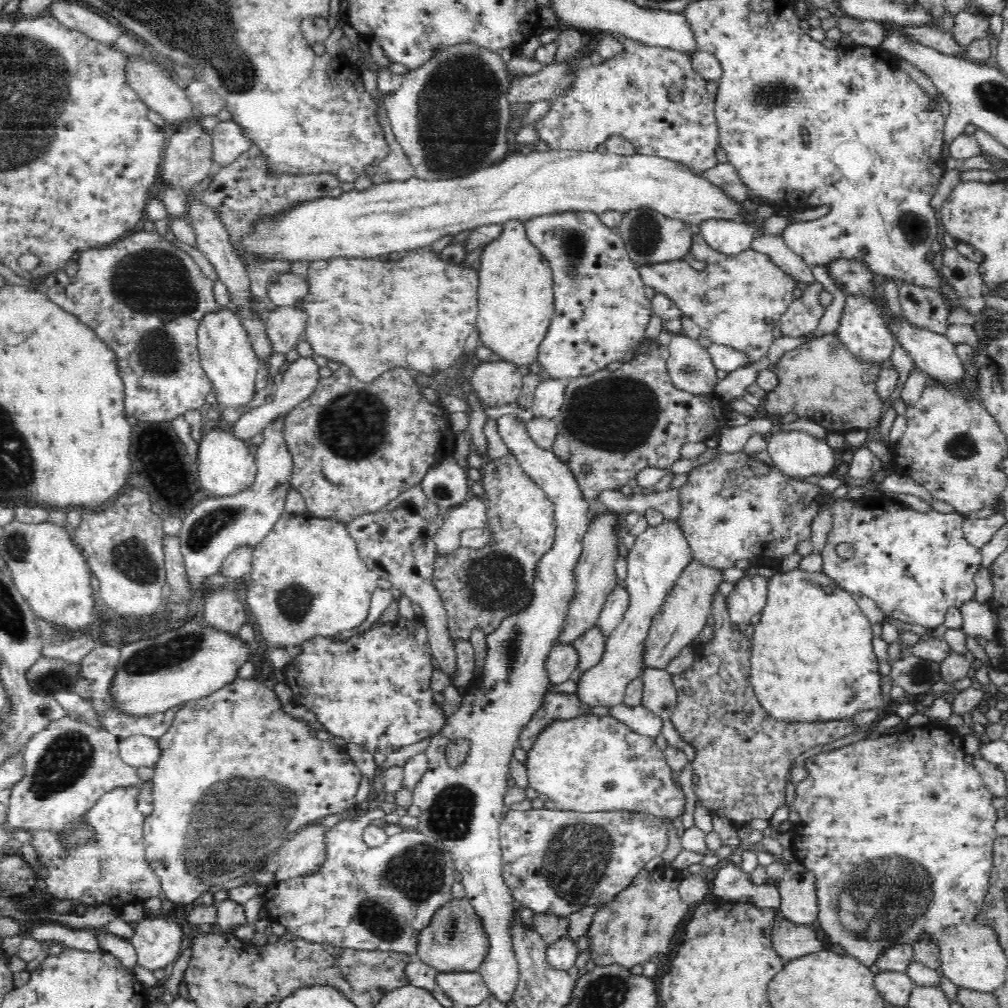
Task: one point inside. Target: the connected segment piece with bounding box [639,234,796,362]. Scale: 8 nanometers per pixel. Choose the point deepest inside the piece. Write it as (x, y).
(737, 300)

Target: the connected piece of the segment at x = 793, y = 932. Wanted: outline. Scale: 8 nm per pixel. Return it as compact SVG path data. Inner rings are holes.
M788 919L778 920L771 926L771 943L784 961L823 948L811 925L799 925Z

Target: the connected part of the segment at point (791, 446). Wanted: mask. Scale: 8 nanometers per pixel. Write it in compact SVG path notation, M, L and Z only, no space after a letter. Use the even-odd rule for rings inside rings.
M774 429L767 441L767 451L775 468L796 479L826 475L834 468L834 453L825 439L802 430L780 432Z

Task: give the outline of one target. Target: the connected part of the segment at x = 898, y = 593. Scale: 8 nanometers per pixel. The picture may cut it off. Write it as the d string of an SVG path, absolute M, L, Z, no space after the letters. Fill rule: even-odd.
M879 493L859 500L842 498L830 502L829 510L832 524L820 548L821 571L850 594L860 594L862 598L868 597L875 601L887 620L914 626L914 629L920 631L937 630L947 608L960 608L962 604L975 601L975 576L981 569L982 558L981 550L964 539L962 528L966 516L938 512L932 507L926 512L920 512ZM839 543L852 545L854 554L850 558L838 557L835 547Z

